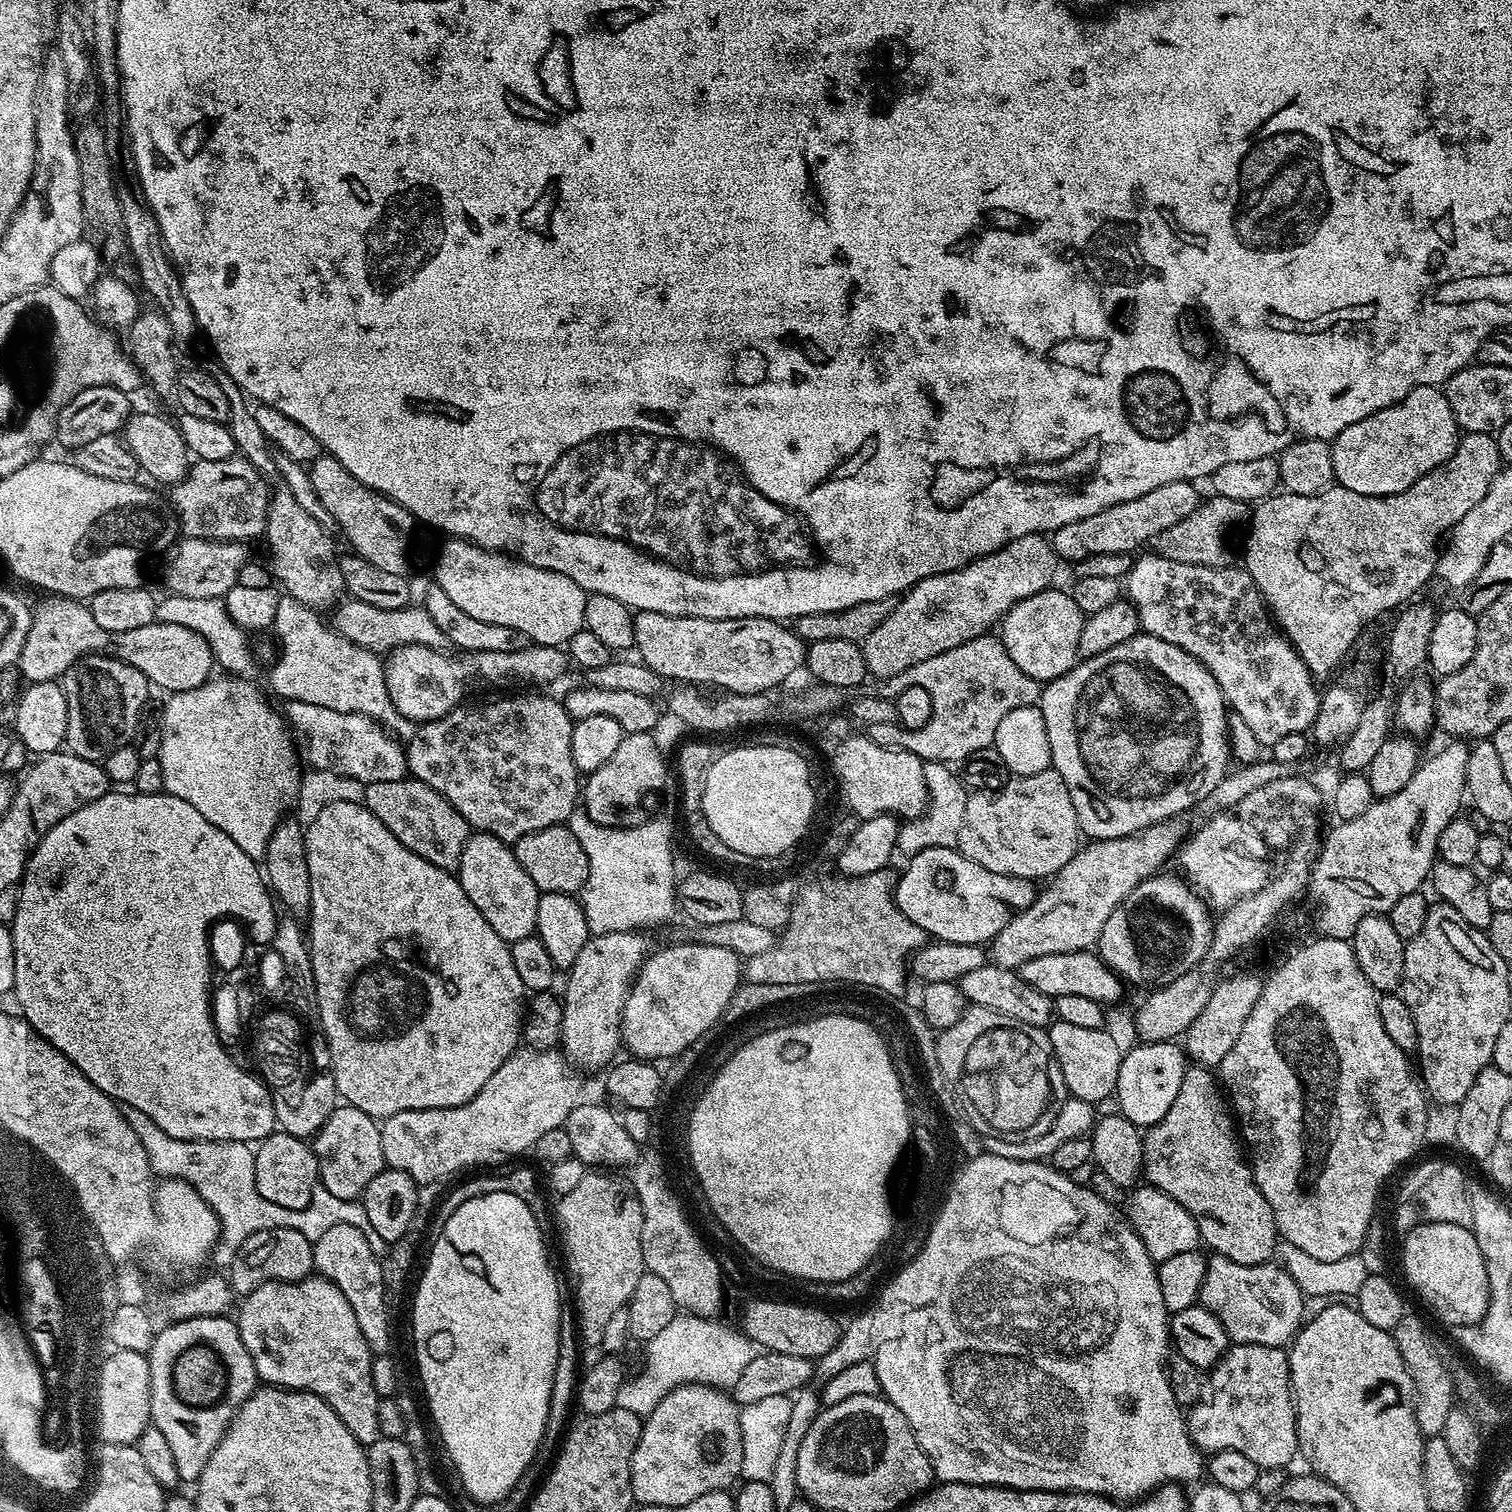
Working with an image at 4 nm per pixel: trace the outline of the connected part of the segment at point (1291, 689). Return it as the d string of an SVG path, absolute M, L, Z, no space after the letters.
M1159 554L1144 556L1133 563L1127 574L1126 596L1136 607L1141 629L1147 635L1162 638L1162 642L1170 642L1189 652L1210 670L1210 674L1214 674L1225 705L1244 719L1262 746L1271 746L1286 734L1307 733L1311 729L1321 698L1321 693L1316 690L1317 681L1296 653L1295 646L1274 623L1264 596L1247 568L1210 568L1174 562Z

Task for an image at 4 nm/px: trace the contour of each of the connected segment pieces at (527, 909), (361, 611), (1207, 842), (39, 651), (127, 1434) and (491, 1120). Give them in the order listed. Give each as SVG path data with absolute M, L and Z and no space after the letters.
M473 831L462 850L458 879L462 890L466 890L466 898L478 906L482 918L490 922L498 938L513 942L535 933L540 892L530 882L530 874L522 870L515 851L504 841Z
M348 598L336 605L331 616L331 627L339 636L377 654L390 654L395 648L411 644L437 650L443 649L448 644L446 634L438 630L434 618L430 618L430 614L423 606L382 610L378 606L370 606L361 600Z
M1200 828L1192 837L1190 835L1179 847L1179 871L1189 884L1200 893L1209 909L1227 910L1236 907L1240 901L1259 892L1268 885L1270 871L1260 860L1252 856L1243 856L1236 848L1220 841L1220 836L1212 828Z
M49 595L40 605L35 605L30 634L26 636L26 646L22 646L22 654L18 661L18 672L23 679L25 676L25 681L28 684L50 682L51 680L59 681L84 657L97 654L113 656L116 660L134 666L134 670L141 672L148 680L149 685L156 687L157 684L158 687L165 688L165 693L168 694L194 690L198 686L208 683L213 675L212 668L214 669L212 651L206 638L202 638L202 634L198 634L194 630L186 630L186 626L155 622L148 626L141 626L136 630L108 633L98 626L87 603L71 600L68 596Z
M121 1350L120 1352L109 1352L105 1360L107 1367L104 1367L103 1383L100 1384L101 1428L103 1428L104 1436L107 1437L104 1444L135 1445L137 1438L150 1427L152 1418L152 1411L150 1410L150 1366L147 1355L134 1350Z
M521 1046L512 1053L502 1066L478 1090L470 1102L453 1108L431 1108L430 1110L406 1110L402 1114L388 1116L380 1124L382 1134L382 1154L387 1167L410 1174L417 1185L432 1184L443 1176L452 1176L463 1168L475 1164L488 1164L499 1156L516 1156L533 1149L538 1138L555 1128L563 1128L567 1116L581 1103L580 1080L570 1067L567 1059L559 1051Z

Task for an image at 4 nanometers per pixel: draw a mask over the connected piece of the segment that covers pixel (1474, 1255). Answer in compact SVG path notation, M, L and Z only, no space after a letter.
M1426 1221L1410 1229L1403 1237L1404 1249L1400 1260L1404 1263L1404 1276L1408 1284L1432 1307L1432 1312L1452 1328L1478 1324L1486 1314L1490 1302L1490 1282L1482 1250L1478 1250L1478 1238L1471 1227L1454 1225L1451 1222Z

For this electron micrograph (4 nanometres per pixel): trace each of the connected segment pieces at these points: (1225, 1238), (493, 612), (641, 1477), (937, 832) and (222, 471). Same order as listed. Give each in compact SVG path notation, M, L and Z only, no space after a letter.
M1185 1067L1182 1090L1178 1090L1174 1106L1170 1106L1166 1116L1143 1133L1143 1146L1143 1179L1151 1187L1170 1194L1174 1202L1186 1206L1190 1215L1196 1218L1201 1241L1205 1245L1209 1244L1215 1255L1225 1256L1230 1258L1230 1262L1246 1266L1267 1264L1275 1257L1272 1255L1276 1252L1278 1233L1274 1210L1270 1210L1270 1202L1266 1202L1262 1190L1258 1190L1256 1180L1252 1177L1252 1169L1238 1139L1237 1125L1230 1115L1225 1093L1213 1069Z
M448 538L443 542L445 544L441 546L440 553L436 556L435 587L442 589L450 597L450 602L454 602L454 606L458 606L458 610L470 614L470 618L478 618L478 622L494 622L494 626L510 626L510 630L518 630L533 645L544 644L548 648L567 645L568 640L574 638L574 634L585 631L584 615L586 614L589 593L585 592L582 586L578 586L578 582L574 582L574 578L566 578L566 574L558 574L554 570L542 570L538 566L527 564L524 560L502 552L487 552L485 548L480 548L468 540Z
M683 1384L670 1390L670 1394L666 1394L666 1398L662 1398L662 1402L658 1402L655 1410L643 1421L640 1429L630 1462L633 1501L637 1505L667 1508L686 1506L686 1502L694 1502L694 1498L702 1498L702 1494L731 1489L741 1479L743 1445L740 1408L727 1391L711 1388L709 1384Z
M927 761L923 773L926 775L928 808L918 819L905 821L901 825L896 853L904 860L912 859L926 849L956 848L958 832L962 828L966 802L970 795L959 775L949 765Z
M233 458L222 462L196 460L188 469L188 475L183 476L178 483L171 485L171 507L178 521L178 528L185 537L197 536L199 540L238 540L252 542L252 539L263 537L268 513L268 497L270 487L265 477L249 460Z

